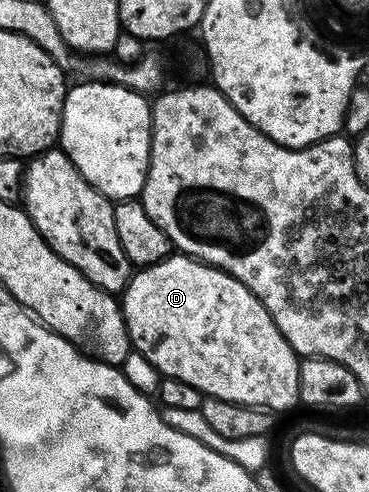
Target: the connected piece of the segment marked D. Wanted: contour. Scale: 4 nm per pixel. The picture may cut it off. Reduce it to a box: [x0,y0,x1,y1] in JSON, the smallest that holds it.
[121,254,300,414]

